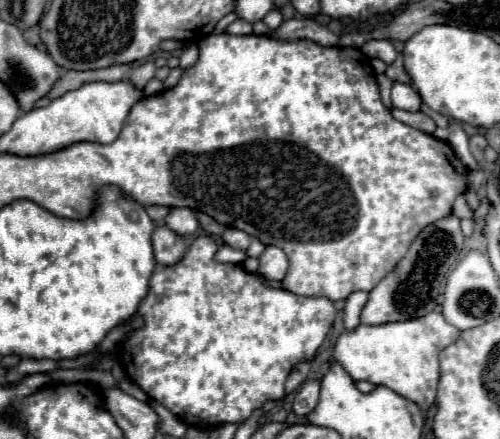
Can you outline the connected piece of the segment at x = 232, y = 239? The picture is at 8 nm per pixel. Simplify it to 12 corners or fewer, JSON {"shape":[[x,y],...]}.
{"shape":[[237,228],[223,232],[225,244],[247,250],[251,236]]}

